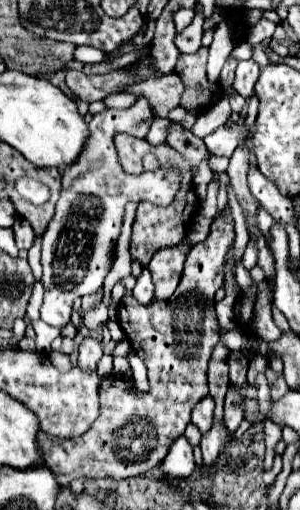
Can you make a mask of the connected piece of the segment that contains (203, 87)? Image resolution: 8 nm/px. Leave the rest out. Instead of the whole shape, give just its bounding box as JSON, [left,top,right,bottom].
[175,47,221,113]

